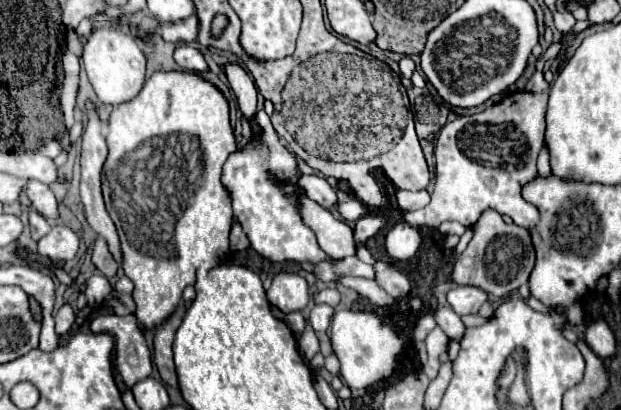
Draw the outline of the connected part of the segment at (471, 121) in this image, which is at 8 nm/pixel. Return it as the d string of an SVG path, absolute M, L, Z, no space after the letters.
M518 91L480 113L446 123L436 141L436 185L432 201L418 211L400 211L398 223L438 229L446 221L472 225L484 209L510 215L520 227L534 229L540 221L536 205L522 197L522 187L536 179L536 159L544 141L548 93Z

